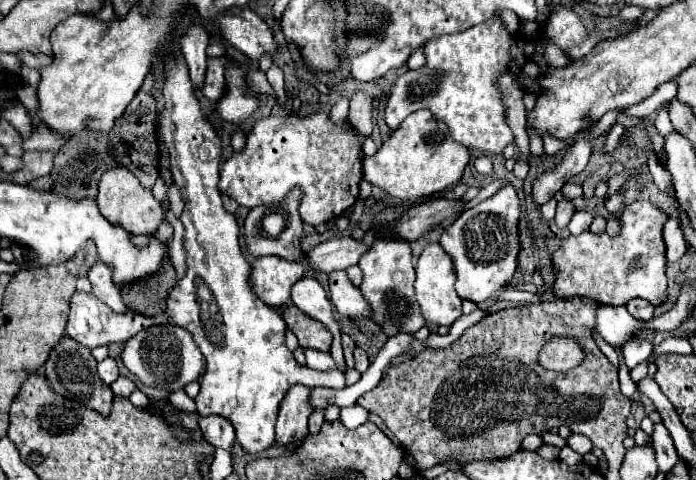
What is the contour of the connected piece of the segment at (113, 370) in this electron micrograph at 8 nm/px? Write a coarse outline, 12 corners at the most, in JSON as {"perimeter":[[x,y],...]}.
{"perimeter":[[114,358],[98,362],[98,374],[106,384],[118,378]]}

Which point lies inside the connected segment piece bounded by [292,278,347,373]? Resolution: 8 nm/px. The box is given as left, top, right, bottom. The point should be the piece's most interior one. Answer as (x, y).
(307, 294)

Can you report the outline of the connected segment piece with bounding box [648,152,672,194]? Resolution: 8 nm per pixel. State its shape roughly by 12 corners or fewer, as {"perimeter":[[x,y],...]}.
{"perimeter":[[650,152],[648,168],[660,192],[672,188],[672,174]]}

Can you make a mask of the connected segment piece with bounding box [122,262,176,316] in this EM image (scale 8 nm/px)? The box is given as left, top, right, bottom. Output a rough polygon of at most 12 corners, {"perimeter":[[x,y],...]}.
{"perimeter":[[164,262],[160,274],[124,286],[128,310],[158,316],[176,284],[176,272]]}

